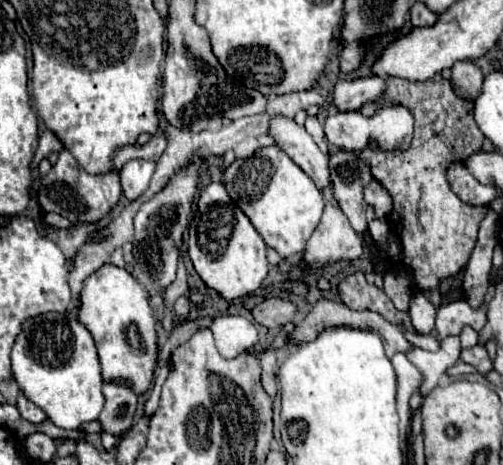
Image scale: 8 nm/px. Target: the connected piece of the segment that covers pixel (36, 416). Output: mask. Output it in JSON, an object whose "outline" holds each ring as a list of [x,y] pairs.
{"outline":[[[20,392],[20,394],[18,394],[16,408],[20,410],[22,418],[26,418],[26,420],[30,420],[30,422],[34,422],[34,424],[40,424],[40,422],[44,422],[44,420],[46,420],[46,414],[44,414],[38,406],[34,406],[34,404],[24,396],[24,392]]]}

